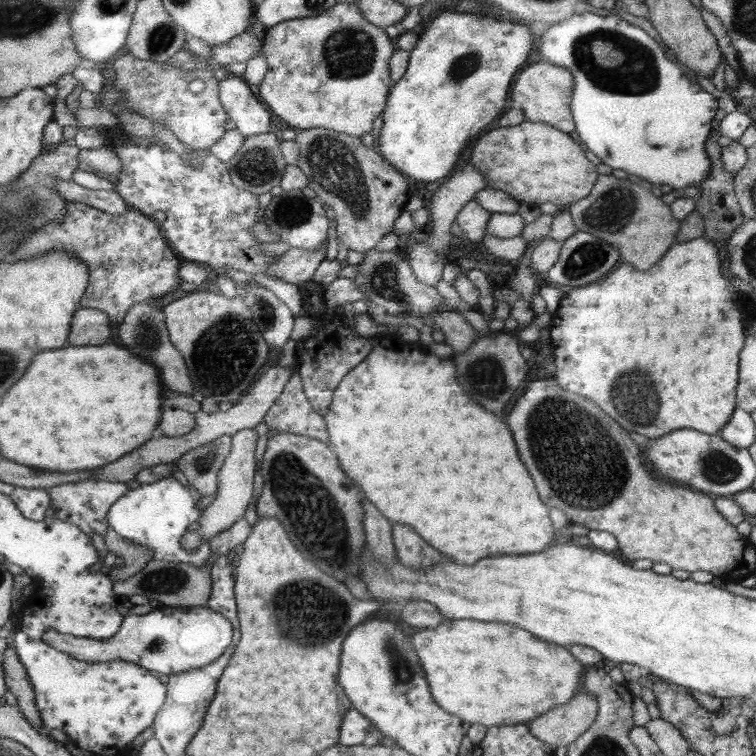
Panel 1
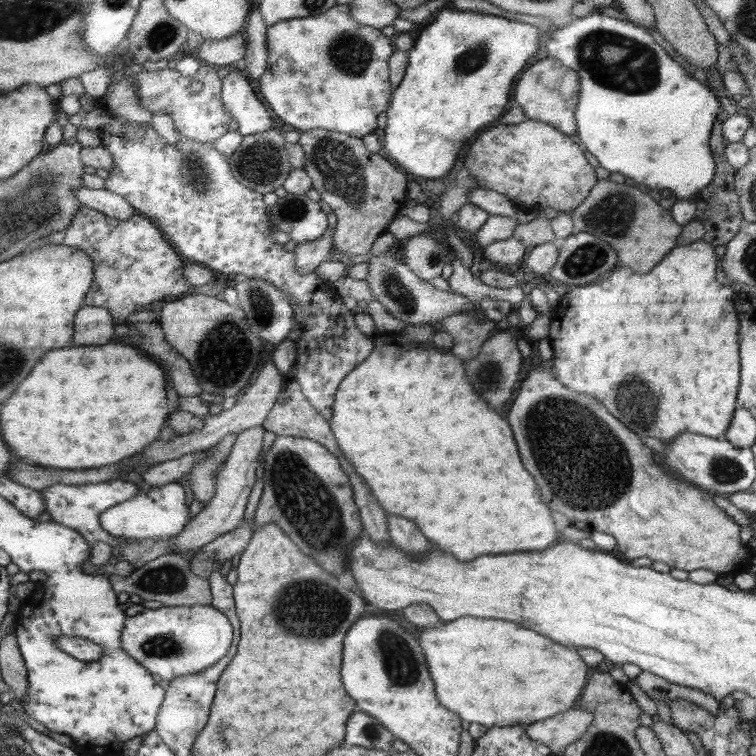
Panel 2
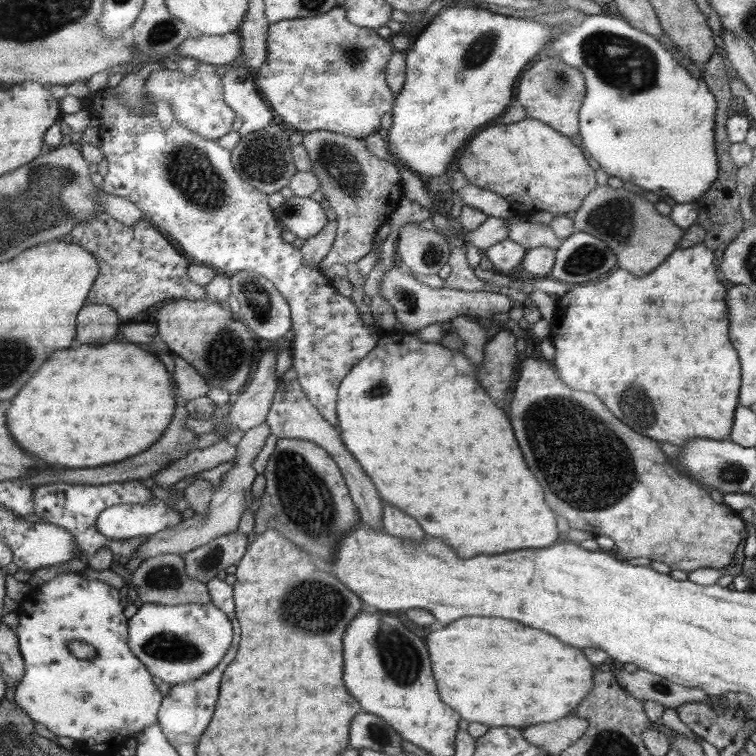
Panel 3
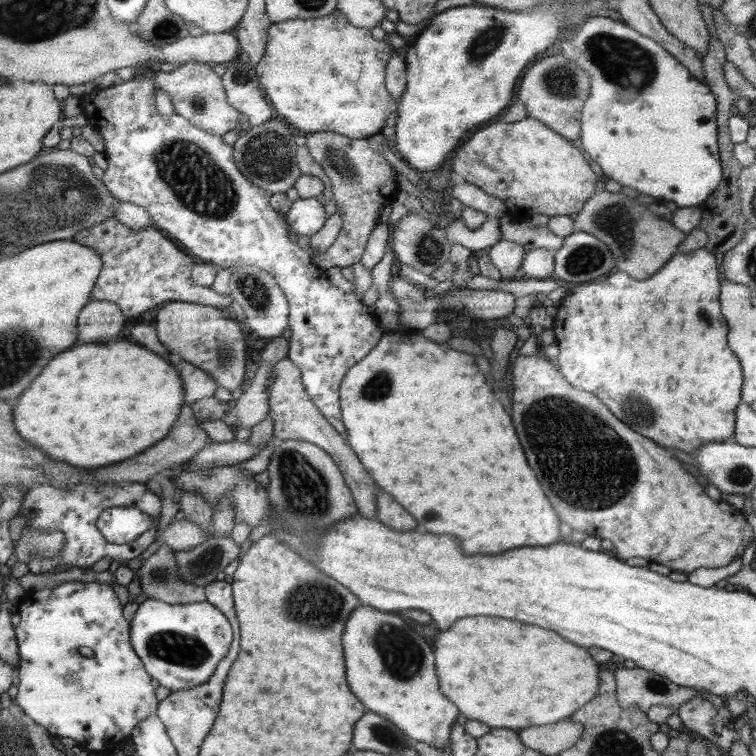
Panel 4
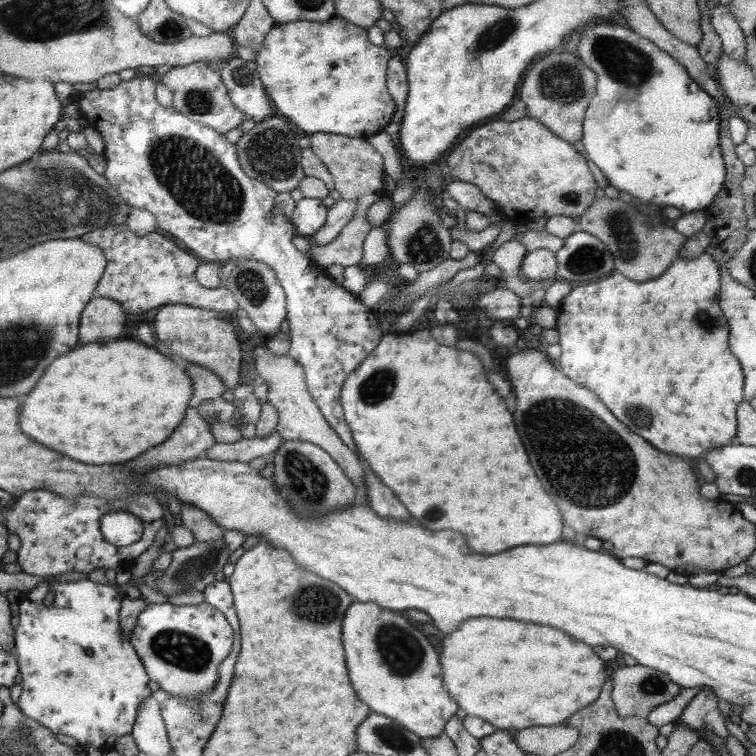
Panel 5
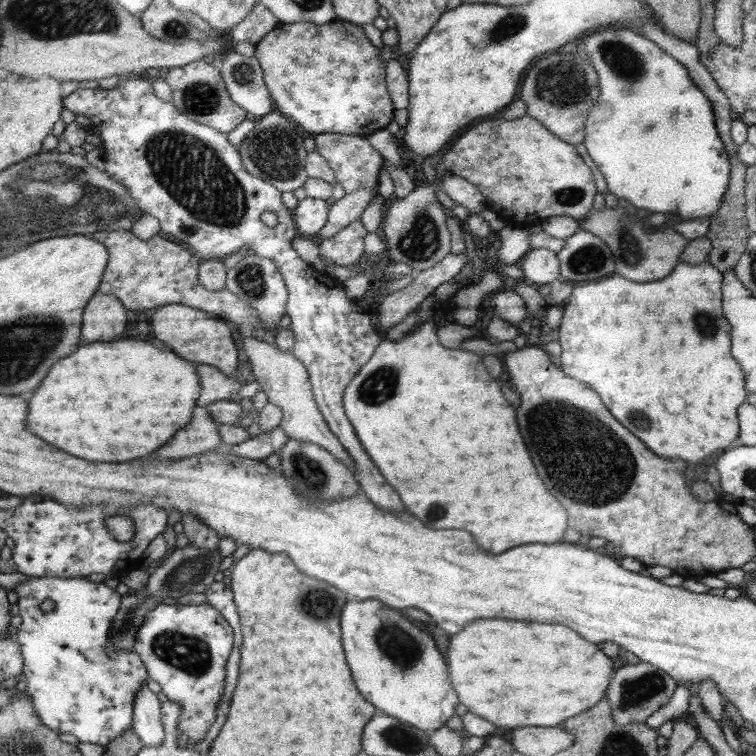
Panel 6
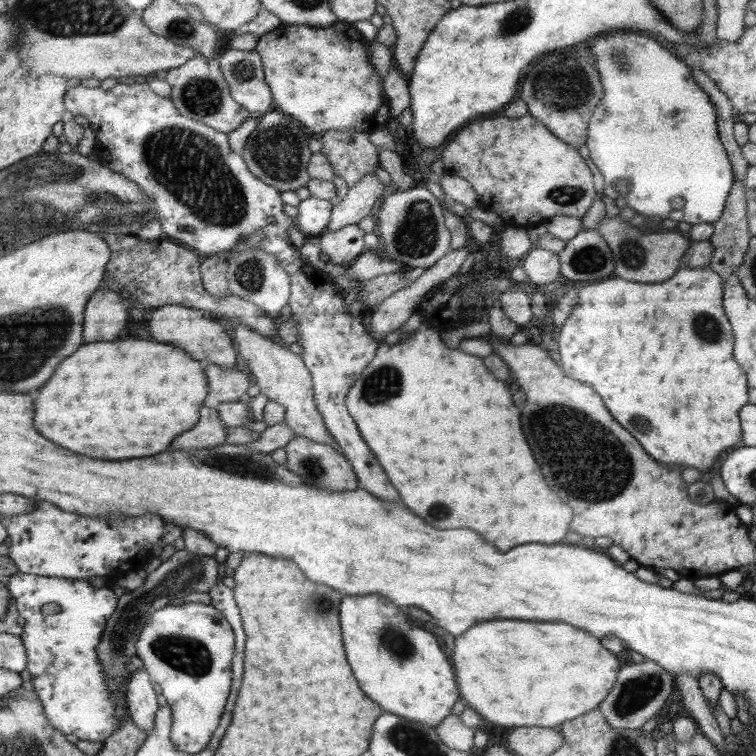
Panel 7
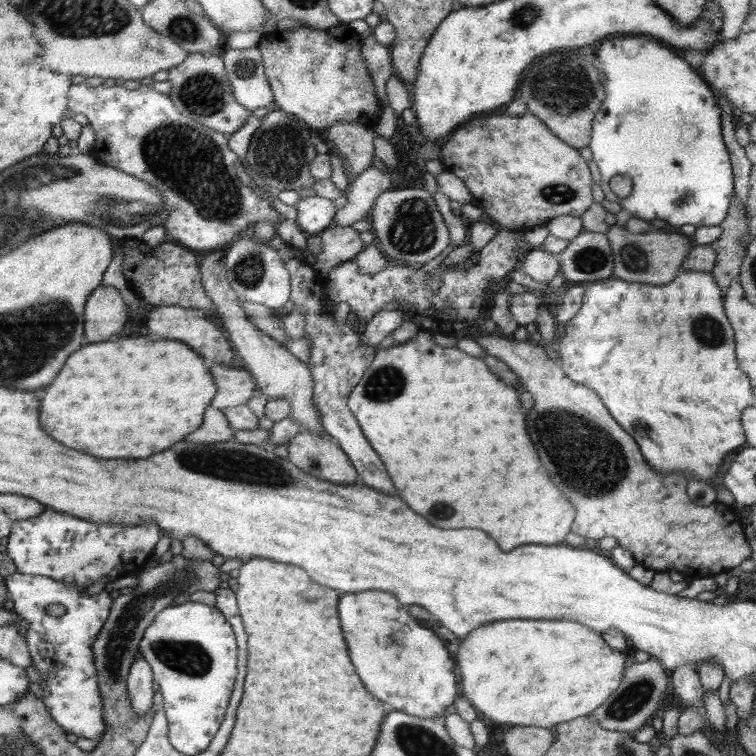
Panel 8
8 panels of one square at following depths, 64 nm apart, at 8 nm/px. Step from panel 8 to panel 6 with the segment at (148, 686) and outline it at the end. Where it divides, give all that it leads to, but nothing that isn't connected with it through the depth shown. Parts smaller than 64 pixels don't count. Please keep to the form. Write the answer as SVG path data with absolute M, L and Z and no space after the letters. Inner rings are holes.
M147 682L138 690L136 700L134 700L134 714L133 714L133 734L138 736L142 747L156 749L162 747L166 734L164 731L164 723L162 723L161 702L156 693L148 688Z

